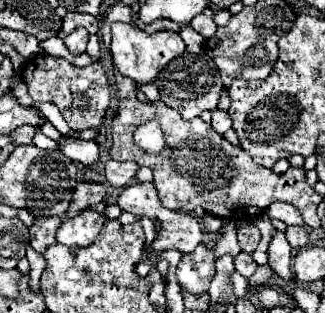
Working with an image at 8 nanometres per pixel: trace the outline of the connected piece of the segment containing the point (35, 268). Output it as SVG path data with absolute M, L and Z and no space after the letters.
M28 248L26 250L26 258L28 258L28 262L30 262L30 282L28 282L28 286L30 286L30 292L34 292L34 294L40 294L40 274L44 272L44 258L42 258L42 254L38 254L38 252L34 252L34 248Z

